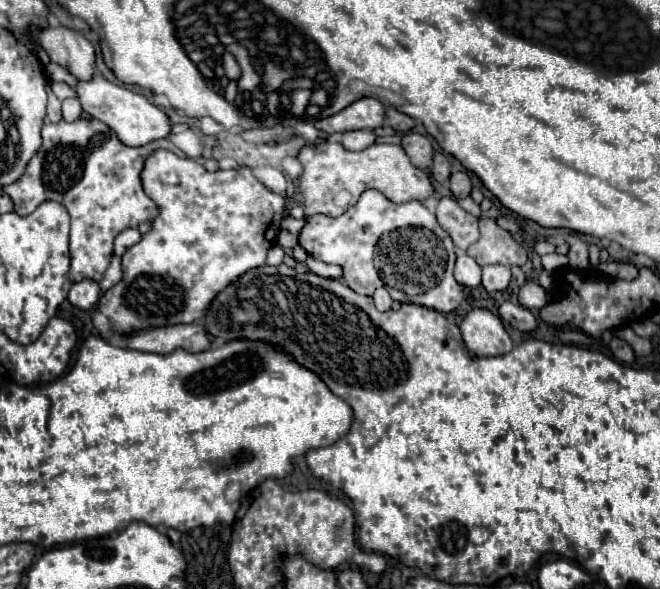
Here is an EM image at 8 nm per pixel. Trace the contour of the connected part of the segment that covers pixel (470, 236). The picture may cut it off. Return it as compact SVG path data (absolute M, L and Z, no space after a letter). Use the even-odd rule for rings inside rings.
M441 197L437 205L437 221L449 233L453 243L461 249L467 249L479 239L477 217L459 207L453 197Z

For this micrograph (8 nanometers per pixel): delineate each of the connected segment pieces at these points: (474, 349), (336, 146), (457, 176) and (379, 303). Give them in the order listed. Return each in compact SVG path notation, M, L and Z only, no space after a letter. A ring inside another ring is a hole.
M485 307L471 309L463 317L459 329L467 349L477 357L495 357L513 349L511 337L505 331L501 319Z
M323 141L319 145L305 145L297 159L303 165L299 191L303 193L307 215L323 213L337 217L355 205L359 195L367 189L381 191L393 203L405 203L413 199L423 201L433 193L433 185L427 173L411 165L401 145L373 143L363 151L347 151L341 143Z
M453 173L451 175L451 193L455 199L469 197L471 189L473 189L473 183L471 183L467 173Z
M381 287L381 289L377 289L375 291L375 295L373 295L373 299L375 299L375 307L377 309L391 309L391 303L393 303L393 299L389 297L389 293L387 293L387 289L385 287Z

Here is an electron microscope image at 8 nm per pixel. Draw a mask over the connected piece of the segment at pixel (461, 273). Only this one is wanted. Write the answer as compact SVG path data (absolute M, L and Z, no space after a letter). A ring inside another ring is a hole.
M459 255L455 263L455 279L465 287L479 287L481 285L481 265L471 259L469 255Z

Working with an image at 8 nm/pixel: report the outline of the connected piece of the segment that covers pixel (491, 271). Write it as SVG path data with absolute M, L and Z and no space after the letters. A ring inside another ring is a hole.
M485 265L483 267L483 287L493 291L503 291L509 287L511 281L511 269L505 265Z

